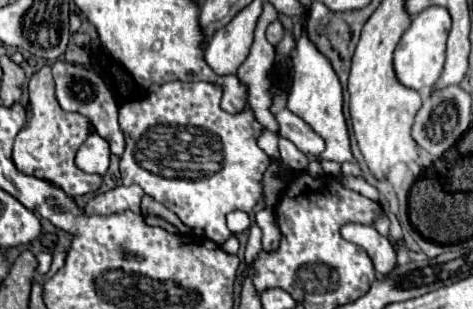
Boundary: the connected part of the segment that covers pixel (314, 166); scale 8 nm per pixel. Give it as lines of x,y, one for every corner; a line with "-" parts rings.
301,36
301,40
295,48
293,64
295,64
295,82
293,82
291,94
287,98
287,108
293,114
297,114
299,118
303,118
327,144
327,148
317,158
309,158
309,166
305,168
307,174
317,178
323,174
323,168
319,164
323,160
333,160
339,164
355,162
355,158
351,154
351,146
349,146
349,132
347,132
347,124
345,124
345,116
343,116
341,84
329,64
329,60
307,40
307,36

